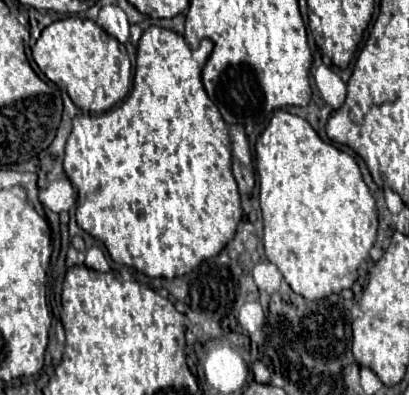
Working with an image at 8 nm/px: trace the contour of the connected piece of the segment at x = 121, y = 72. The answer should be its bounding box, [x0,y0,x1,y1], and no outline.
[32,16,132,112]

